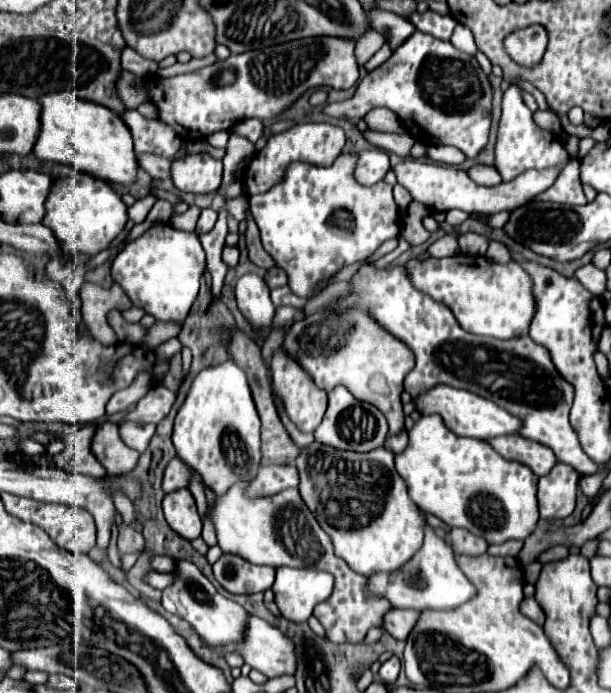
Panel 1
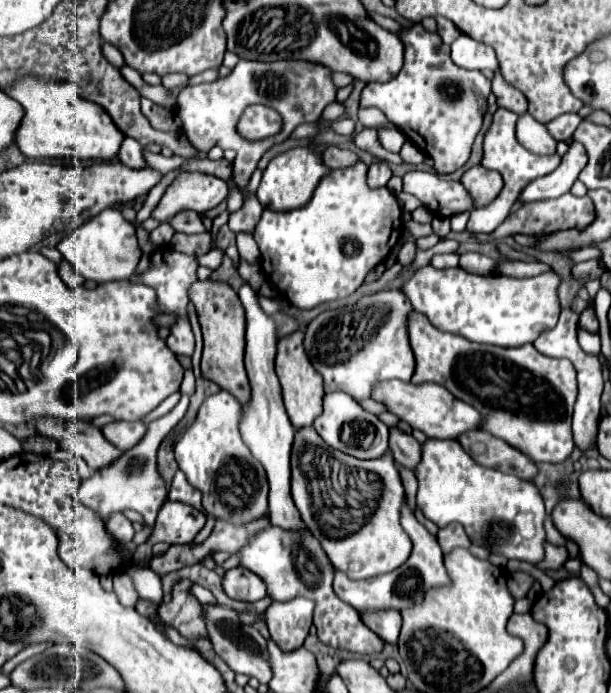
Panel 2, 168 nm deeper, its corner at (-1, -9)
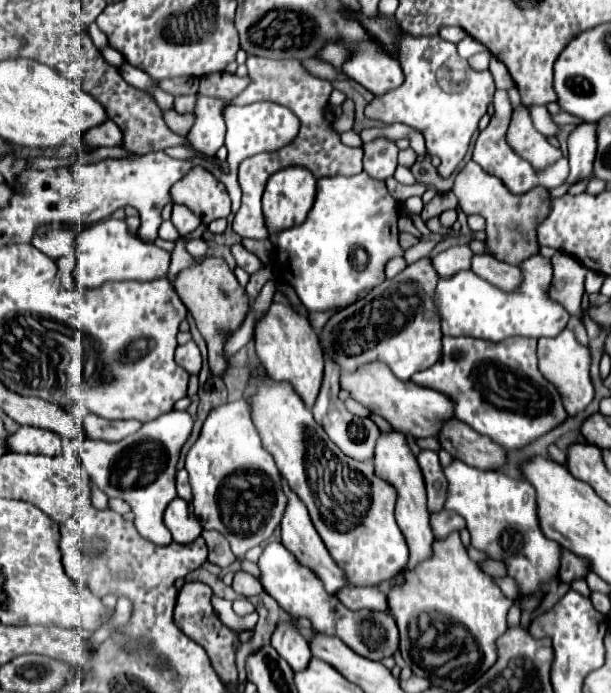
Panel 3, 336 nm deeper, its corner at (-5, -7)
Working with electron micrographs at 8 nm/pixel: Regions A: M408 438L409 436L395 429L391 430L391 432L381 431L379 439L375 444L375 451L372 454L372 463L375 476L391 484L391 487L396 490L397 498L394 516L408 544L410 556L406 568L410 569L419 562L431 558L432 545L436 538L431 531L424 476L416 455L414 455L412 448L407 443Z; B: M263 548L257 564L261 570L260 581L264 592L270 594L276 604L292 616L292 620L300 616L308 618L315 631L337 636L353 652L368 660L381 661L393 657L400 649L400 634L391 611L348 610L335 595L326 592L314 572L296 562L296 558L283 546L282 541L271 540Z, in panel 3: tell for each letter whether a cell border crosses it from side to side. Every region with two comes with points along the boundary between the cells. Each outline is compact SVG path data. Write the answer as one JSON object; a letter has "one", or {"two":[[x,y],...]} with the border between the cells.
{"A":"one","B":"one"}

